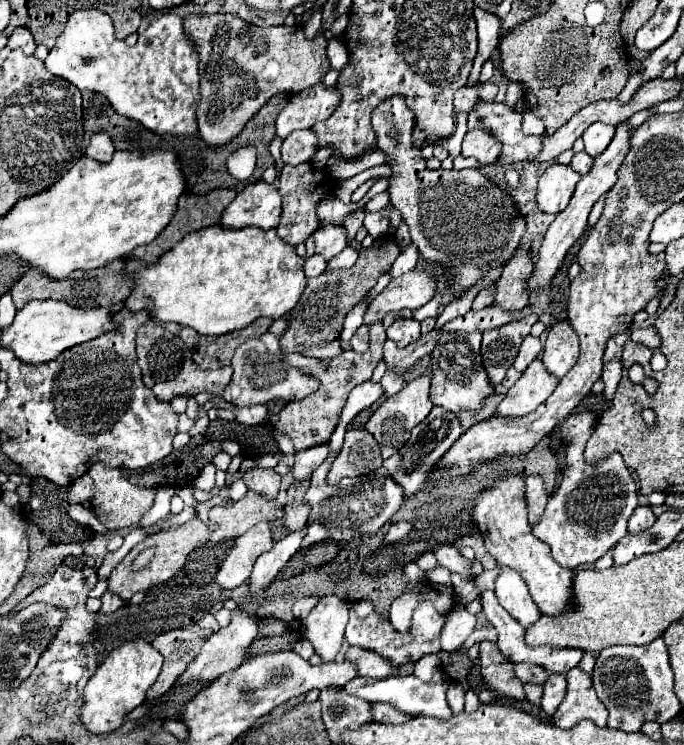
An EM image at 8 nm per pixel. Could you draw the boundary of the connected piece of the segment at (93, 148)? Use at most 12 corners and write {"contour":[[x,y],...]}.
{"contour":[[96,133],[86,157],[108,163],[114,155],[108,133]]}

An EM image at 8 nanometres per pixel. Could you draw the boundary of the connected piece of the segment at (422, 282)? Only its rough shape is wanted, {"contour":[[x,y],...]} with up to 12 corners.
{"contour":[[416,267],[388,283],[364,323],[388,311],[418,309],[436,293],[436,277]]}

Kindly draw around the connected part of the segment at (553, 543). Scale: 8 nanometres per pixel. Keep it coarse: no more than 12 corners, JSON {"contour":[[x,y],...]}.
{"contour":[[570,415],[566,471],[534,535],[568,569],[626,535],[636,509],[620,455],[596,467],[596,415]]}

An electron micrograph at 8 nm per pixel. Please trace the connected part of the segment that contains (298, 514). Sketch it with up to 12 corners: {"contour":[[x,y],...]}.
{"contour":[[310,483],[290,485],[282,521],[300,531],[308,521],[304,503]]}

